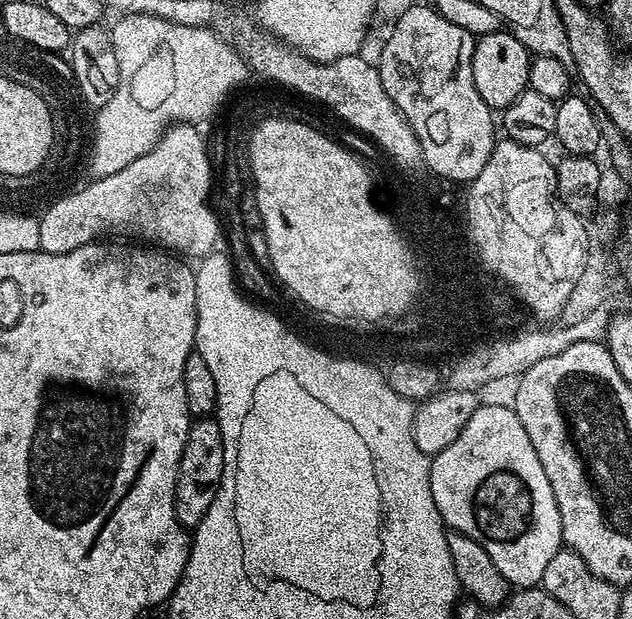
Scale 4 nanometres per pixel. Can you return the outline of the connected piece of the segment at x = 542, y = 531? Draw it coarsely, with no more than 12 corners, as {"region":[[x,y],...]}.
{"region":[[510,408],[432,459],[445,528],[513,588],[562,549],[546,469]]}

